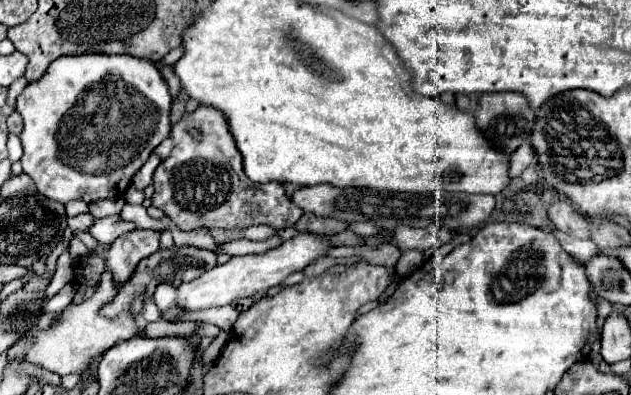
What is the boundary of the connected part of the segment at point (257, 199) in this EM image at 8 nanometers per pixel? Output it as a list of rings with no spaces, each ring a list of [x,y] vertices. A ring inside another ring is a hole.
[[[199,107],[193,113],[185,113],[171,129],[171,139],[173,139],[173,151],[171,155],[161,161],[161,165],[155,169],[153,175],[153,205],[169,215],[169,219],[181,229],[181,231],[191,231],[197,227],[217,227],[217,229],[247,229],[251,225],[271,225],[273,229],[285,229],[293,227],[303,211],[291,203],[291,199],[285,195],[283,185],[279,183],[265,183],[257,185],[247,179],[241,167],[241,153],[237,151],[233,137],[229,135],[229,129],[225,129],[225,119],[217,115],[217,111],[209,107]],[[195,127],[203,135],[201,139],[193,139],[189,135],[189,129]]]

